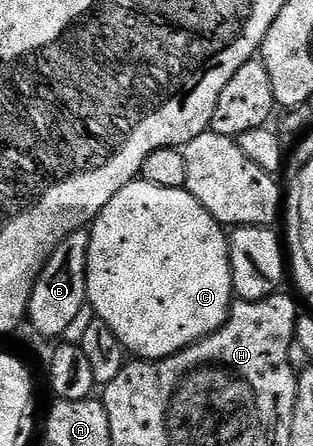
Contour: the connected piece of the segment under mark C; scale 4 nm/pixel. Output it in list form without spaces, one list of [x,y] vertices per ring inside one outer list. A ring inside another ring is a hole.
[[[136,180],[121,188],[109,204],[99,213],[94,222],[90,223],[89,256],[87,257],[87,301],[95,317],[99,318],[109,328],[113,328],[113,336],[121,340],[124,351],[128,355],[139,360],[154,360],[156,358],[168,358],[185,348],[189,348],[194,342],[200,342],[205,336],[217,332],[225,324],[228,312],[233,305],[233,276],[231,275],[231,261],[229,260],[229,234],[219,221],[205,208],[201,208],[199,201],[188,190],[177,188],[157,188],[157,184],[149,184],[142,180]]]

